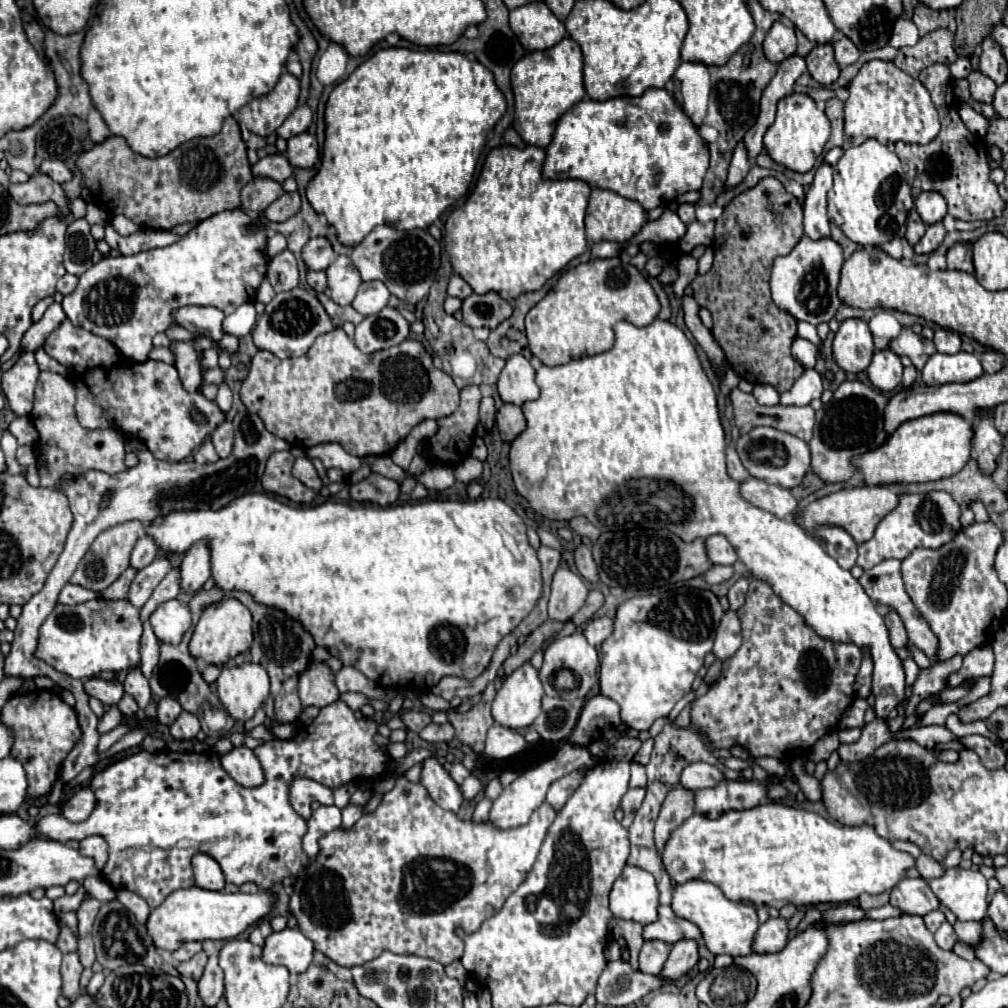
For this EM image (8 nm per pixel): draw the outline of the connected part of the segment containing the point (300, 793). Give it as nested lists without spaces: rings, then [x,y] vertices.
[[[295,777],[289,787],[289,803],[291,807],[307,819],[311,815],[311,803],[319,801],[321,805],[333,803],[333,793],[329,787],[323,787],[321,783],[315,783],[307,777]]]

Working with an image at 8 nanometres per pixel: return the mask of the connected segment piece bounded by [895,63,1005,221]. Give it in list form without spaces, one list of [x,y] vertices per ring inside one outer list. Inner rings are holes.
[[[935,63],[921,71],[919,81],[929,89],[931,99],[939,111],[941,131],[929,145],[899,145],[895,143],[895,153],[901,163],[917,171],[917,179],[923,191],[939,191],[949,203],[949,215],[963,221],[983,221],[999,217],[1005,209],[1005,201],[1001,199],[997,185],[991,181],[991,169],[987,157],[977,151],[977,145],[971,141],[971,133],[965,129],[953,95],[953,77],[947,65]],[[949,167],[949,175],[947,175]]]

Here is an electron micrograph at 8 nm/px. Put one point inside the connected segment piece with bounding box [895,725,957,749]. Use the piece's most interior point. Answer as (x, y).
(927, 736)

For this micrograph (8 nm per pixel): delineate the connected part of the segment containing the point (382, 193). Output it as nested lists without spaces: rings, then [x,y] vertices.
[[[391,47],[381,49],[373,57],[369,57],[365,63],[361,63],[345,81],[341,81],[327,99],[325,109],[325,145],[321,155],[321,167],[317,175],[309,181],[305,195],[307,201],[313,203],[313,209],[327,219],[327,223],[335,229],[337,239],[341,245],[355,247],[363,241],[363,237],[373,231],[377,225],[391,225],[395,229],[427,229],[447,207],[451,207],[457,199],[461,199],[473,179],[477,159],[483,151],[487,131],[503,117],[505,113],[505,99],[503,93],[497,89],[495,79],[491,71],[487,71],[479,61],[469,61],[463,53],[441,53],[441,51],[415,51],[405,47]]]

